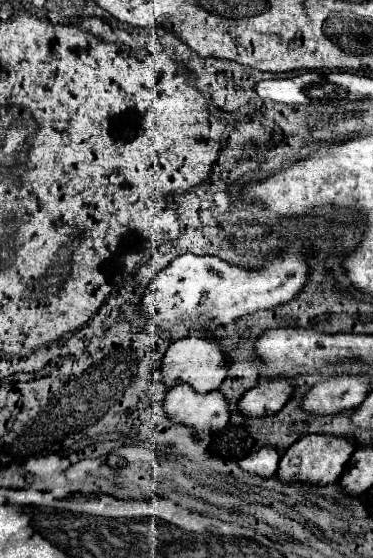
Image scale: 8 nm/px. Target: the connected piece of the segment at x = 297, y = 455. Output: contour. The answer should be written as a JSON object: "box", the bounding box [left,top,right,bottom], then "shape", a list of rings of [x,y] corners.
{"box":[277,434,355,486],"shape":[[[329,434],[303,436],[301,440],[297,440],[293,446],[289,446],[281,454],[277,478],[285,484],[297,484],[297,482],[317,484],[317,486],[333,484],[341,476],[341,472],[343,472],[347,460],[351,458],[353,450],[355,450],[355,442],[349,440],[349,438],[339,438],[339,436],[329,436]]]}

